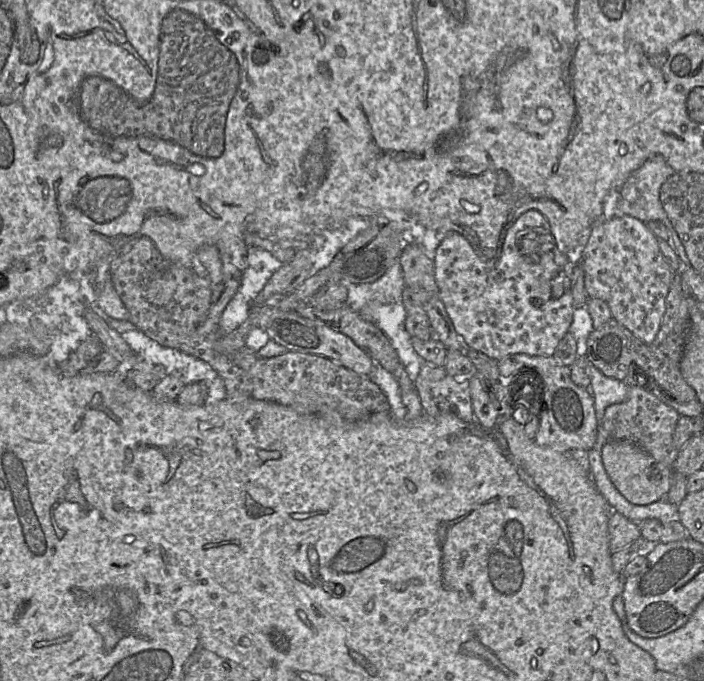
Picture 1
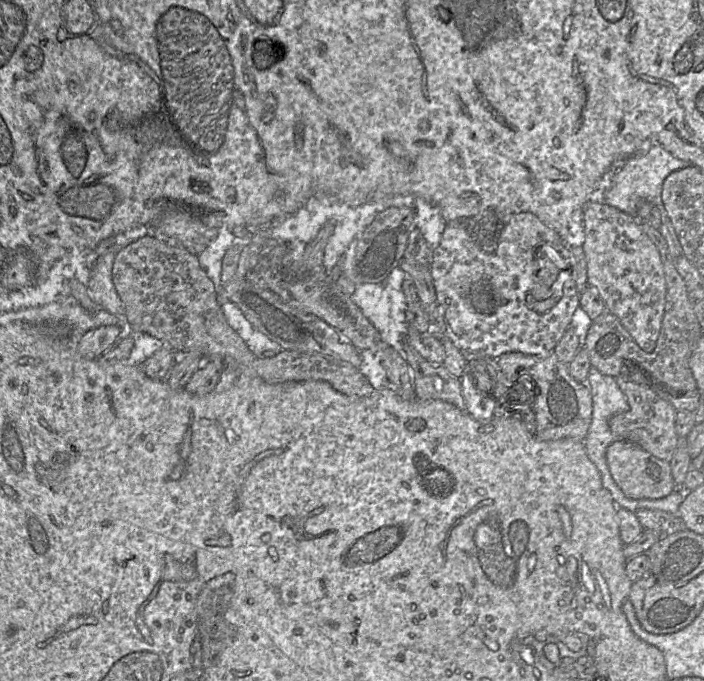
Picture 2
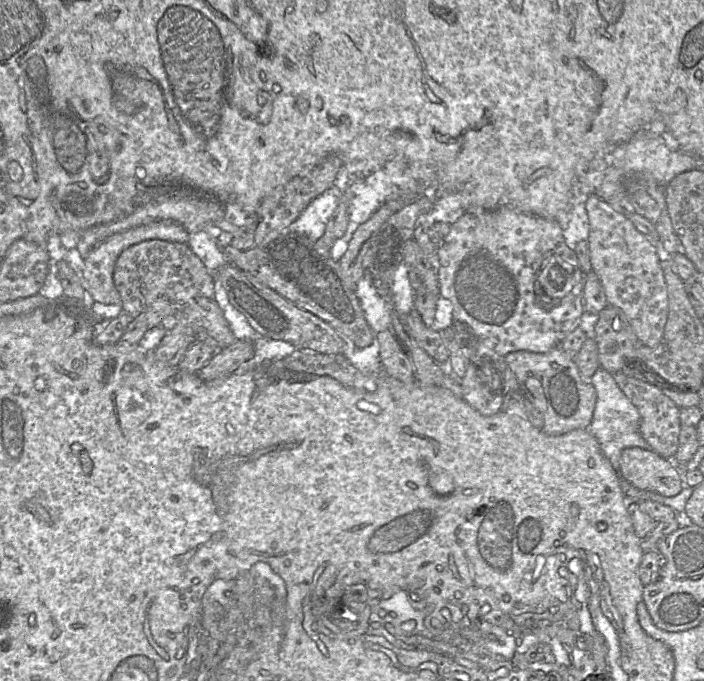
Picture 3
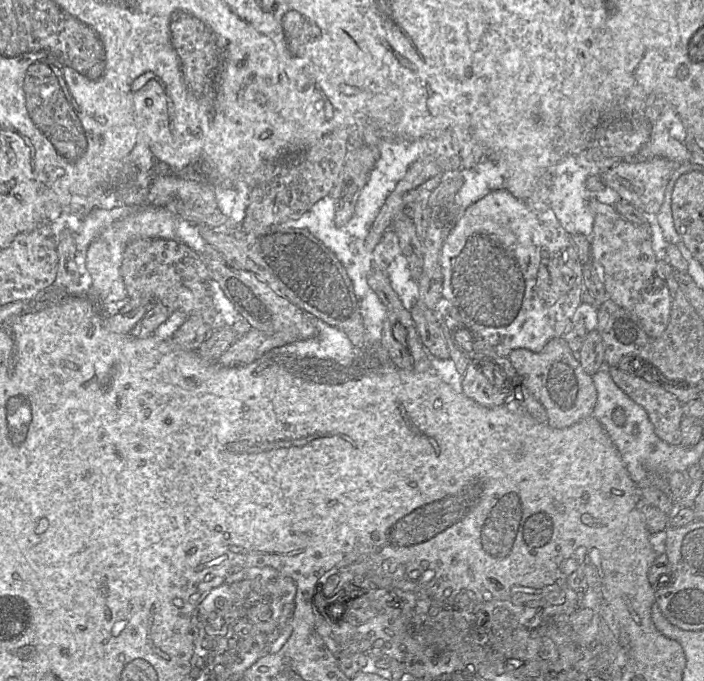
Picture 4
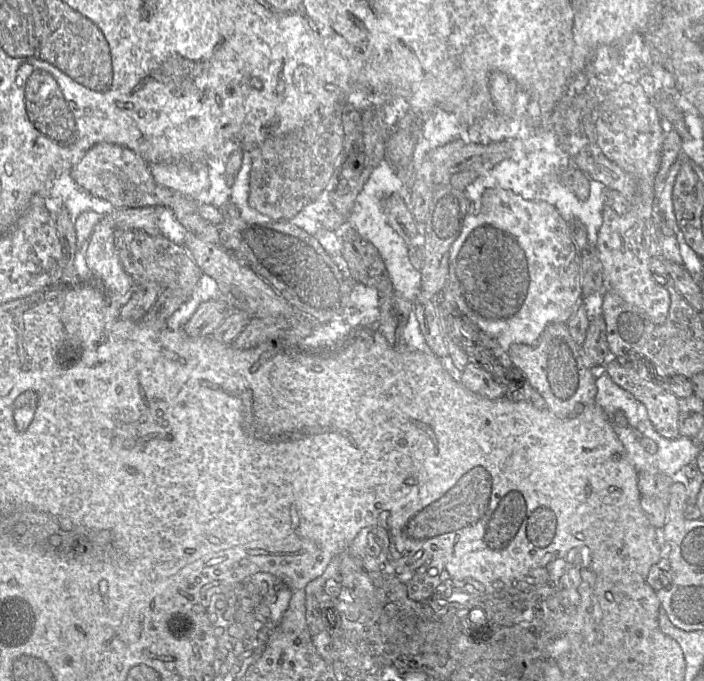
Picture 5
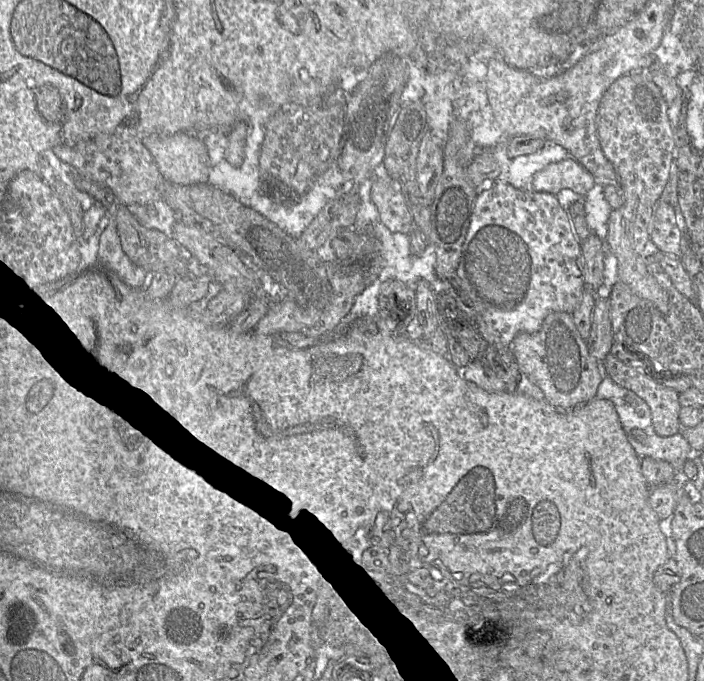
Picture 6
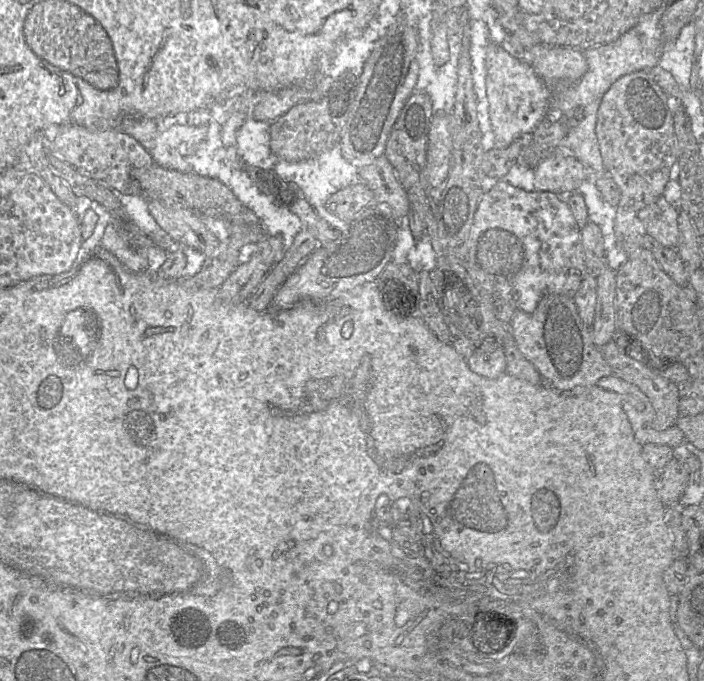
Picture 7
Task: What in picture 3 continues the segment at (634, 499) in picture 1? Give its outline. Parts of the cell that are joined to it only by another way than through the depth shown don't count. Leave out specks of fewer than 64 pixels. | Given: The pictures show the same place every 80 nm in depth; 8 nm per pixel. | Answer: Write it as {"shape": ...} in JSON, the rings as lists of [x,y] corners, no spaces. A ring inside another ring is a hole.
{"shape":[[[625,448],[620,456],[620,475],[634,487],[673,497],[685,487],[684,472],[674,463],[651,450]]]}

